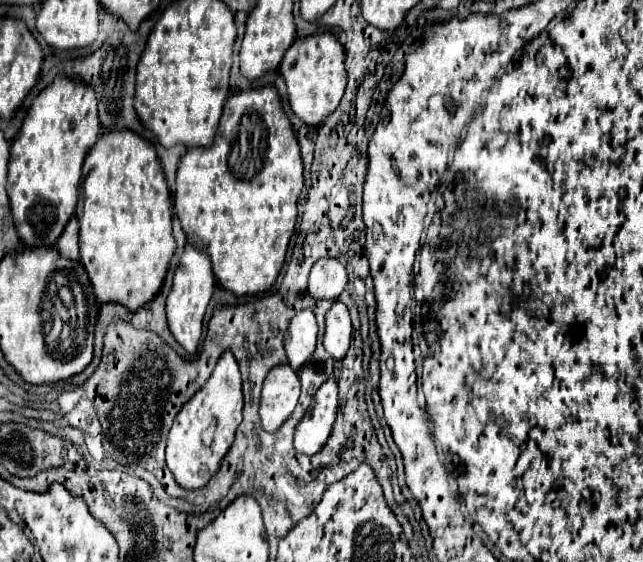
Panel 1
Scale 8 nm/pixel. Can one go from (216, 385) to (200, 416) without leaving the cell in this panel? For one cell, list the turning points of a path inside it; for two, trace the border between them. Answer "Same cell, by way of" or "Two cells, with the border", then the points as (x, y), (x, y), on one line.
Same cell, by way of (210, 401)

